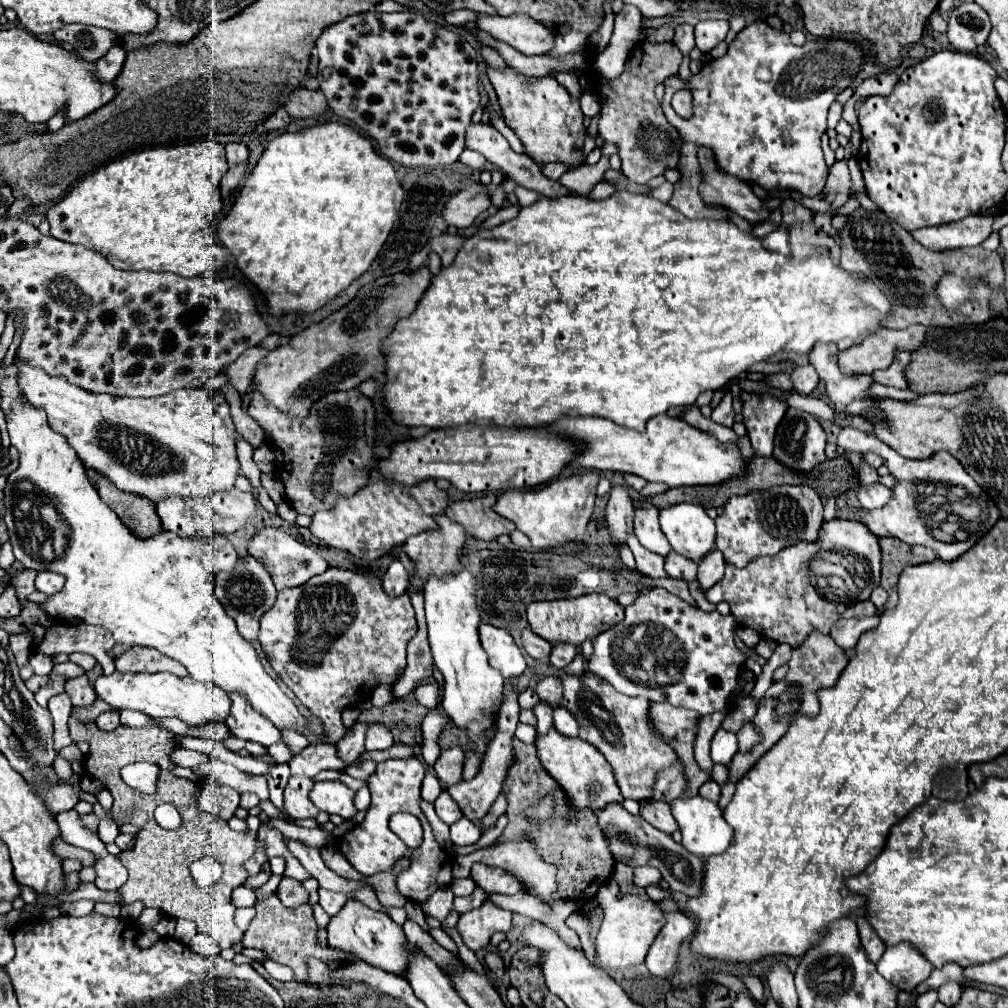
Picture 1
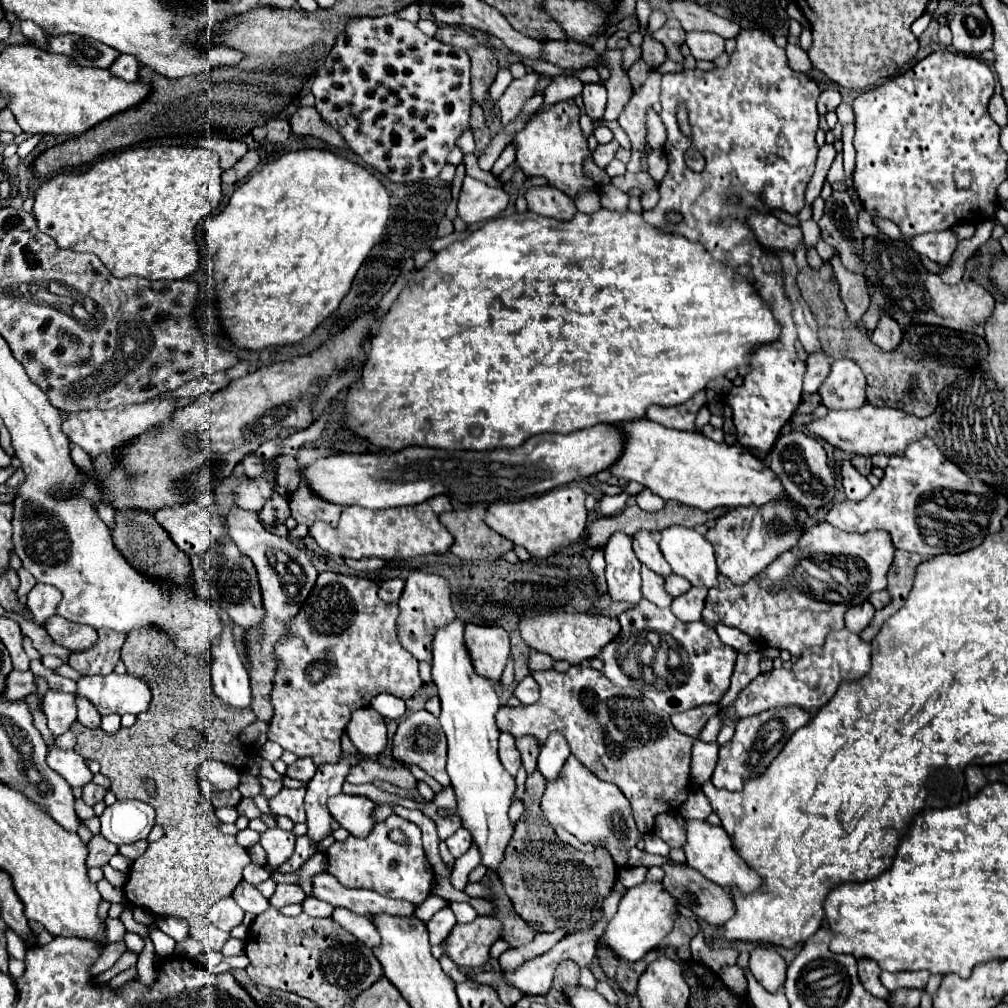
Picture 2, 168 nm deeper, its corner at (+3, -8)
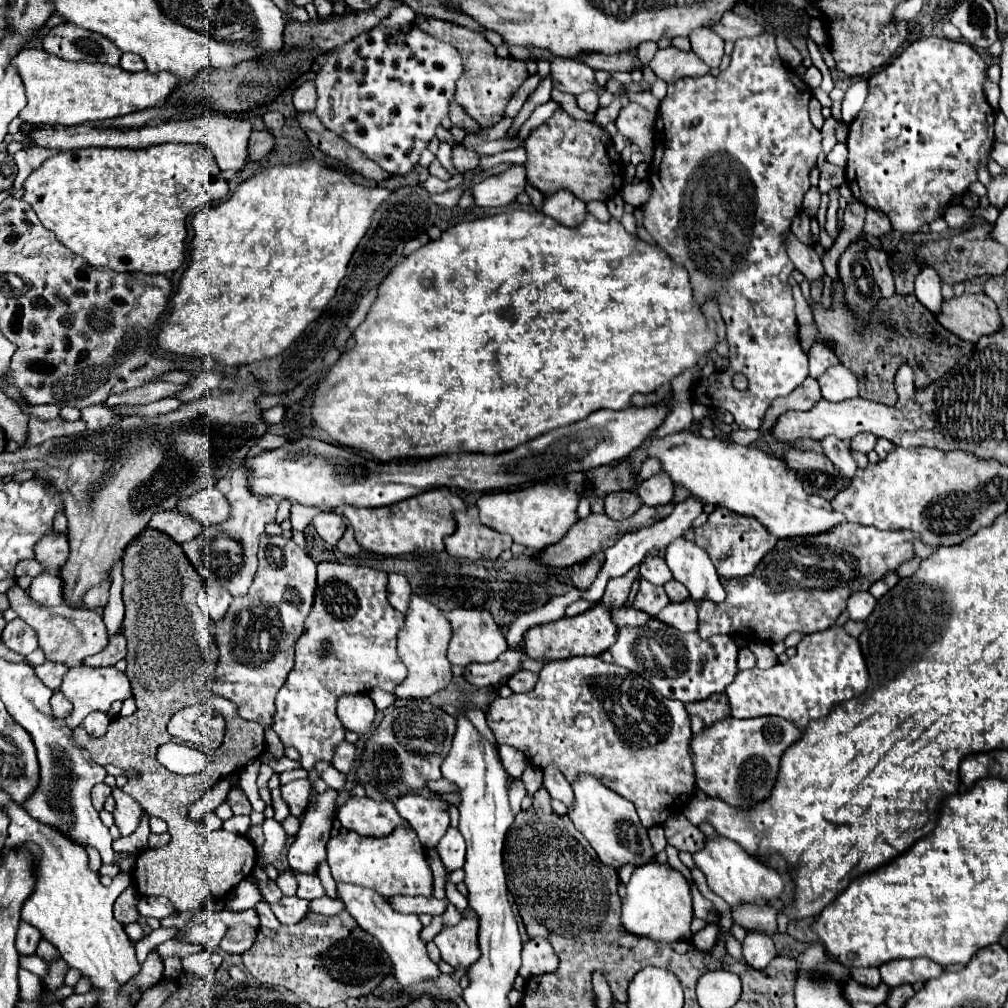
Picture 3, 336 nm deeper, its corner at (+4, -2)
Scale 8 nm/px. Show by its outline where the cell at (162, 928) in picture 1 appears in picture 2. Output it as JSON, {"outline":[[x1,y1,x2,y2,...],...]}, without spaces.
{"outline":[[149,934,143,940,145,940,145,946,143,946,141,954,139,954,137,976,139,976,139,980,143,984,151,984,155,980,155,964,153,964,155,958,151,958,151,956,155,956,155,950,153,950,153,942,151,942,151,936]]}

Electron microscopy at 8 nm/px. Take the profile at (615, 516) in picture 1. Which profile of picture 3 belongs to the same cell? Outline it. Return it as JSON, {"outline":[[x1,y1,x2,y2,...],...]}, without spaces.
{"outline":[[628,606,628,608,614,610,614,612,612,612,612,620,614,620,614,624,616,624,618,628,624,628,624,626,640,628,640,626,644,626,644,624,650,620,650,616,638,612,638,610,634,610,632,606]]}

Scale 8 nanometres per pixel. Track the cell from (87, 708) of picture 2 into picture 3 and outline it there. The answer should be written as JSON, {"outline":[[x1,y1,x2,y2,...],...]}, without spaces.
{"outline":[[90,712,90,714,82,720,80,726,82,726,90,736,98,738,98,736,104,736,104,734,106,734,108,724,110,724,110,718,108,718,104,712]]}

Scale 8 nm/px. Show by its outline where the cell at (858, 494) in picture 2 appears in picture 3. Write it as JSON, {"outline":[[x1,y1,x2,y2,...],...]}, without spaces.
{"outline":[[826,436,820,440,822,444,822,450,824,450,824,456,830,458,830,462,848,478,854,476,854,470,858,468,856,462,852,460,850,456,850,448,836,436]]}

